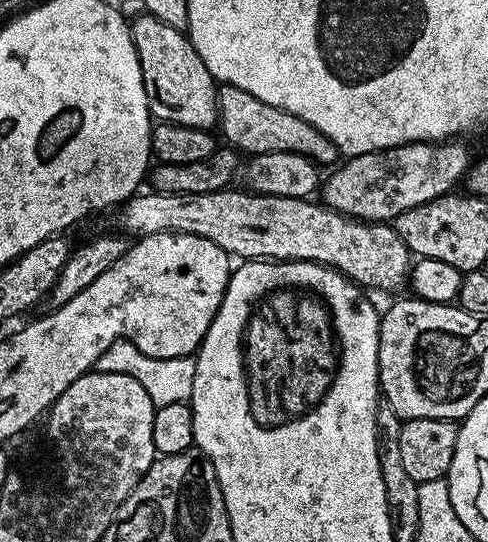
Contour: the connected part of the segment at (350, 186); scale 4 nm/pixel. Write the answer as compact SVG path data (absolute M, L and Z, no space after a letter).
M450 139L440 143L434 143L432 141L416 141L410 145L400 145L399 147L391 147L379 153L368 153L367 155L359 155L358 157L348 158L344 163L346 165L338 164L336 168L332 170L333 174L326 176L323 181L323 193L325 189L325 198L323 198L324 204L328 208L333 209L337 213L341 213L345 217L355 217L358 221L379 221L382 223L392 222L393 218L398 217L403 211L407 211L411 207L419 207L423 203L427 203L431 199L436 197L443 197L446 193L454 192L455 186L453 184L460 182L464 178L465 174L469 172L469 166L471 164L471 156L469 157L469 149L464 145L464 140Z

